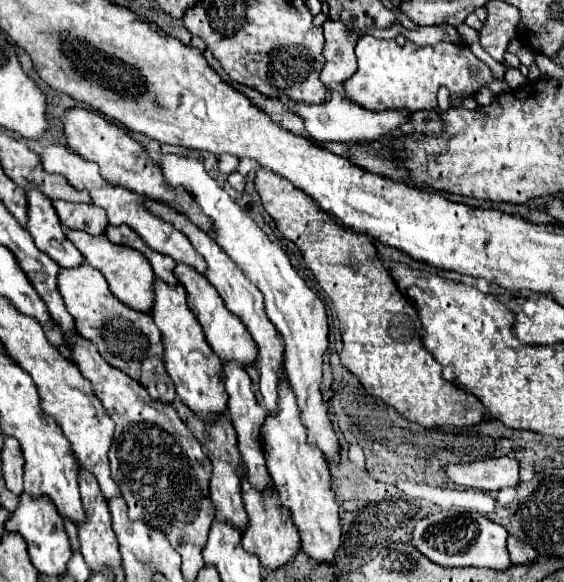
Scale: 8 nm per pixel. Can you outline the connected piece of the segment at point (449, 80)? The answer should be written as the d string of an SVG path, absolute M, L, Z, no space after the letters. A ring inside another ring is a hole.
M365 35L357 41L357 71L353 77L343 81L345 97L369 111L387 111L387 109L437 109L437 91L439 85L445 85L453 95L475 95L485 87L487 81L493 79L483 61L479 61L467 45L453 43L437 43L429 47L419 47L407 41L399 47L393 39L383 41L371 35ZM469 67L477 67L477 73L471 75Z

